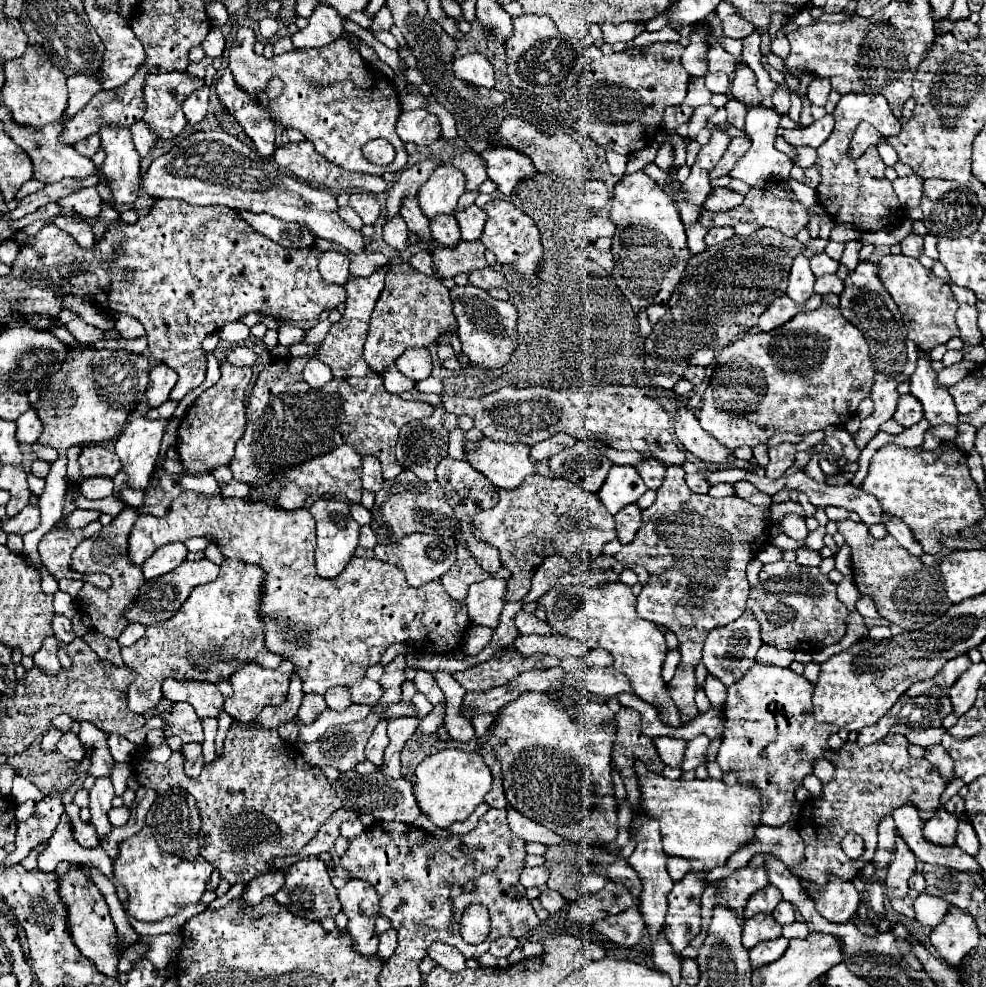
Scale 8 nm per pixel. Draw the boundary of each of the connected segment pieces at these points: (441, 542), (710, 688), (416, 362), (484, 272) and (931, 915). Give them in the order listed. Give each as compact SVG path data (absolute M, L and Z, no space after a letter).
M413 533L407 535L407 539L401 539L399 543L393 545L375 545L373 549L375 557L379 561L389 561L405 571L407 583L411 587L421 587L431 581L441 579L453 565L455 565L455 539L453 537L437 537L437 535L423 535L423 533Z
M707 673L707 677L705 677L705 693L707 693L707 697L709 697L709 701L715 709L723 707L725 693L727 693L725 685L721 681L717 681L717 677L711 675L711 673Z
M409 349L397 359L397 369L417 383L431 375L433 359L427 349Z
M491 267L485 269L475 269L469 273L469 281L485 291L489 291L491 287L505 287L505 277L501 271L495 271Z
M921 893L915 899L915 919L923 925L935 927L937 923L941 923L941 917L945 917L947 911L949 911L949 903L945 903L945 899L941 897Z

